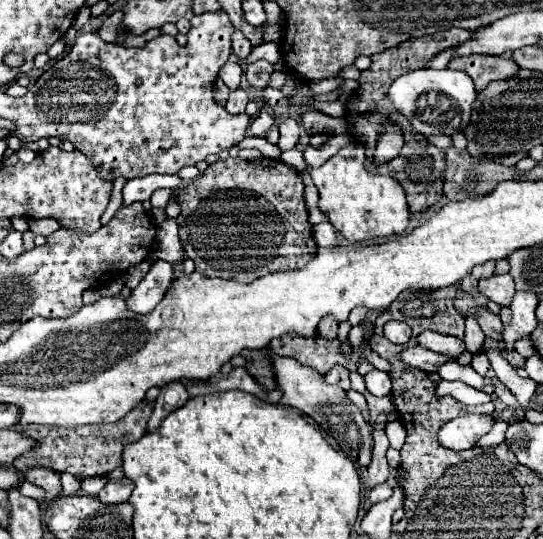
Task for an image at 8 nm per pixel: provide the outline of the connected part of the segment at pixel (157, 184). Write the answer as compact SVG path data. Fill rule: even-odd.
M145 175L145 177L131 179L125 183L123 205L131 205L135 201L147 201L155 189L161 189L161 187L177 189L179 183L181 179L177 175Z

